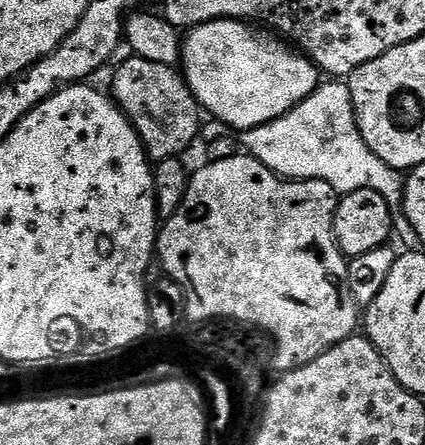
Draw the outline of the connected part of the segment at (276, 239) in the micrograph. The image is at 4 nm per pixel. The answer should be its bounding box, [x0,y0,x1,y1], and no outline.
[157,154,360,372]

